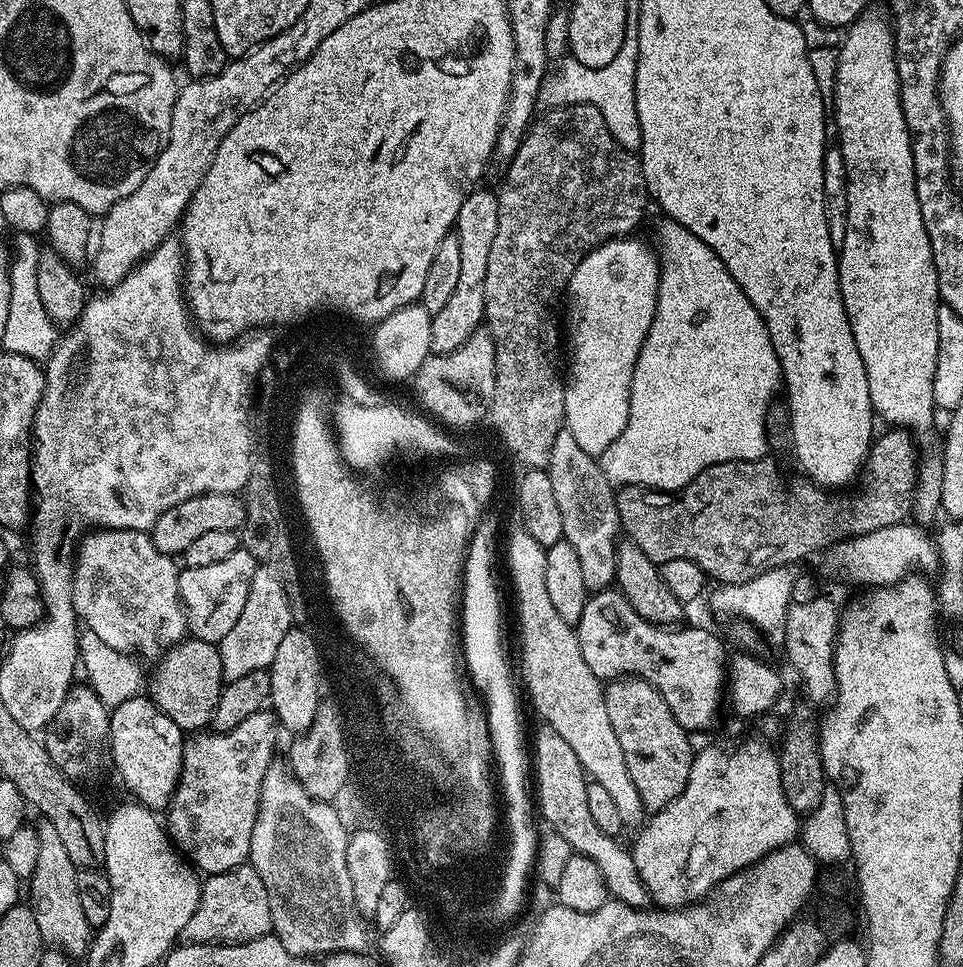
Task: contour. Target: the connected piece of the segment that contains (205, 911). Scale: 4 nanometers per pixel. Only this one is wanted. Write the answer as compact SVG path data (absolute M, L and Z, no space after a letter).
M251 863L239 864L234 870L208 876L200 886L198 910L186 922L183 939L190 944L245 944L272 932L272 915L266 886L252 869Z

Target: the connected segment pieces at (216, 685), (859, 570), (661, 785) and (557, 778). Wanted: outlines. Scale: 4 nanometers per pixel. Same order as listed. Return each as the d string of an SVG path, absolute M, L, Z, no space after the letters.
M185 638L179 644L173 644L153 668L156 669L152 672L150 698L170 718L170 722L177 724L186 734L207 729L226 683L219 647L205 640Z
M905 522L903 524L895 524L894 526L882 526L882 530L870 530L861 536L849 535L847 538L840 538L835 541L834 549L836 548L836 552L830 553L828 560L833 564L834 567L836 567L836 572L841 576L842 579L850 580L854 584L868 584L864 586L887 586L889 584L897 584L900 580L905 580L906 577L913 574L929 574L928 572L933 572L933 574L939 573L940 554L936 550L936 541L931 535L928 537L923 531L927 532L919 523Z
M627 675L607 681L604 701L610 726L614 726L618 746L622 746L622 754L626 758L626 770L638 789L638 798L642 798L645 813L661 812L688 785L694 755L694 747L688 741L691 740L689 733L684 731L678 718L670 714L666 698L662 698L650 682L636 676Z
M540 726L536 732L536 752L534 748L534 796L538 801L539 815L541 812L548 819L547 827L561 835L572 847L573 853L590 858L590 862L602 870L611 899L620 900L632 908L647 909L650 897L634 866L631 851L623 848L617 837L606 834L602 826L594 822L594 814L590 814L588 785L584 767L578 762L578 754L574 754L566 738L562 738L558 730Z

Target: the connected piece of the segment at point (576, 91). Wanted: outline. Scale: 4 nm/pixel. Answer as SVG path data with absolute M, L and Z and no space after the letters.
M639 7L628 9L626 18L626 34L618 54L606 66L591 68L582 66L582 62L571 58L559 61L556 69L551 69L550 75L540 88L538 101L541 109L563 108L566 104L593 104L602 114L610 134L624 147L627 152L639 153L642 142L642 126L638 126L638 106L636 105L636 71L638 70L638 14Z

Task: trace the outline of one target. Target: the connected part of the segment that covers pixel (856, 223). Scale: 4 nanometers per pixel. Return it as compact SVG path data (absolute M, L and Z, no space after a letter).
M866 10L854 23L848 25L846 35L838 48L840 57L836 60L836 86L830 92L830 108L836 111L836 132L840 135L838 146L842 150L842 158L846 162L848 175L848 225L846 238L838 252L840 265L840 293L846 306L846 318L850 322L850 330L854 334L854 342L858 342L858 354L862 354L862 366L866 366L866 382L870 386L870 402L875 415L885 420L885 425L903 428L913 434L928 432L932 428L932 419L938 415L934 402L934 366L938 360L938 310L942 306L940 299L940 283L932 257L932 243L926 234L926 226L922 218L922 210L918 206L918 190L914 178L914 154L912 153L912 136L906 126L906 118L900 105L900 83L898 82L898 66L896 65L896 34L891 19L880 12Z

